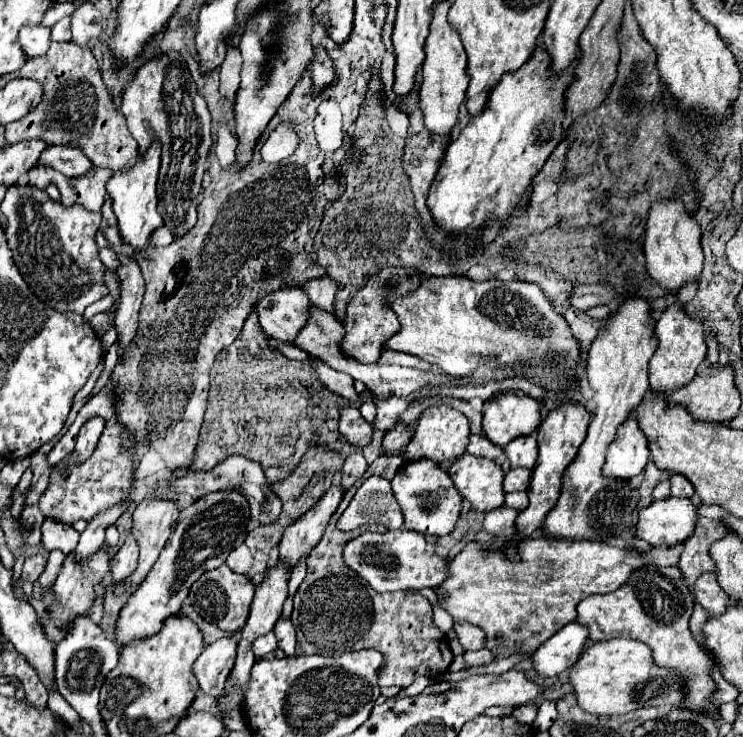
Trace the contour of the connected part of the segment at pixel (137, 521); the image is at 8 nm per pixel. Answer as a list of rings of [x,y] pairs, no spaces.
[[[146,495],[133,512],[132,532],[139,543],[138,569],[126,579],[128,583],[142,583],[160,551],[164,549],[170,529],[178,519],[178,507],[168,497]]]

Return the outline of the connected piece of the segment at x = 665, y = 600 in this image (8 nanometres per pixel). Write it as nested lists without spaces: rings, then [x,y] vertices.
[[[646,565],[632,573],[630,581],[614,593],[590,595],[578,603],[578,621],[588,627],[588,639],[610,641],[614,637],[630,637],[646,643],[652,649],[652,659],[658,667],[680,671],[684,685],[682,707],[700,711],[706,715],[718,713],[712,705],[712,693],[716,683],[710,677],[712,659],[688,629],[688,621],[694,607],[692,591],[682,583],[678,567]]]

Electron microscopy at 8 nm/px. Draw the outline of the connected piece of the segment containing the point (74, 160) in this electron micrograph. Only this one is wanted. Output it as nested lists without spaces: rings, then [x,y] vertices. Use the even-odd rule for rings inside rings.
[[[52,145],[40,155],[38,163],[50,165],[66,177],[86,175],[92,169],[92,161],[84,155],[84,151],[80,151],[74,145]]]

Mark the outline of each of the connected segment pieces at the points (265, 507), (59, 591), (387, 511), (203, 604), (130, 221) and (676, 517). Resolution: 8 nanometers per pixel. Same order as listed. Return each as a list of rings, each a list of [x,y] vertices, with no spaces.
[[[232,455],[228,459],[224,459],[220,465],[216,465],[214,469],[210,471],[190,471],[190,469],[178,469],[182,475],[176,477],[172,481],[172,489],[176,493],[188,493],[192,495],[194,499],[200,499],[202,495],[208,495],[208,493],[214,493],[214,491],[222,491],[222,489],[232,489],[232,491],[238,491],[240,495],[244,495],[250,503],[250,515],[252,519],[260,521],[262,525],[266,523],[274,523],[280,515],[280,499],[274,495],[274,491],[270,489],[266,477],[264,477],[264,471],[258,463],[246,459],[246,457],[240,457],[240,455]]]
[[[106,543],[86,563],[80,563],[78,559],[74,559],[72,553],[66,555],[66,559],[62,563],[62,569],[60,569],[56,581],[54,581],[54,587],[52,587],[54,589],[54,603],[48,609],[48,619],[42,625],[44,635],[50,643],[58,645],[64,639],[66,631],[70,629],[70,623],[76,617],[82,617],[90,611],[90,607],[94,605],[94,599],[96,599],[94,587],[104,581],[108,569],[110,569],[110,555],[108,555],[108,545]]]
[[[382,477],[366,479],[338,519],[340,531],[352,531],[362,525],[382,523],[386,529],[402,529],[404,519],[390,481]]]
[[[222,565],[214,571],[206,571],[190,589],[190,603],[204,621],[216,625],[226,633],[234,633],[246,625],[250,603],[254,599],[254,585],[248,577],[234,573],[228,565]]]
[[[154,141],[152,147],[138,157],[136,165],[120,175],[114,175],[108,185],[106,191],[112,197],[112,209],[114,215],[118,219],[118,231],[120,237],[126,245],[130,245],[134,251],[144,253],[148,239],[152,237],[152,233],[162,227],[162,217],[156,211],[158,205],[158,197],[156,197],[156,181],[158,181],[158,167],[160,167],[160,143]]]
[[[668,497],[654,501],[640,511],[636,523],[636,539],[646,541],[652,547],[672,547],[684,543],[694,531],[698,505],[686,497]]]

